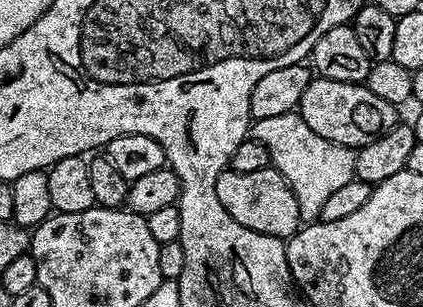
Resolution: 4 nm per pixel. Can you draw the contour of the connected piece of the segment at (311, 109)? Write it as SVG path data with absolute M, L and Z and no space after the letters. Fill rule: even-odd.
M326 77L310 80L307 91L303 91L299 112L303 123L307 123L315 135L323 135L323 139L354 151L367 143L375 143L375 139L399 124L398 106L387 103L387 99L379 99L365 84L339 83Z

